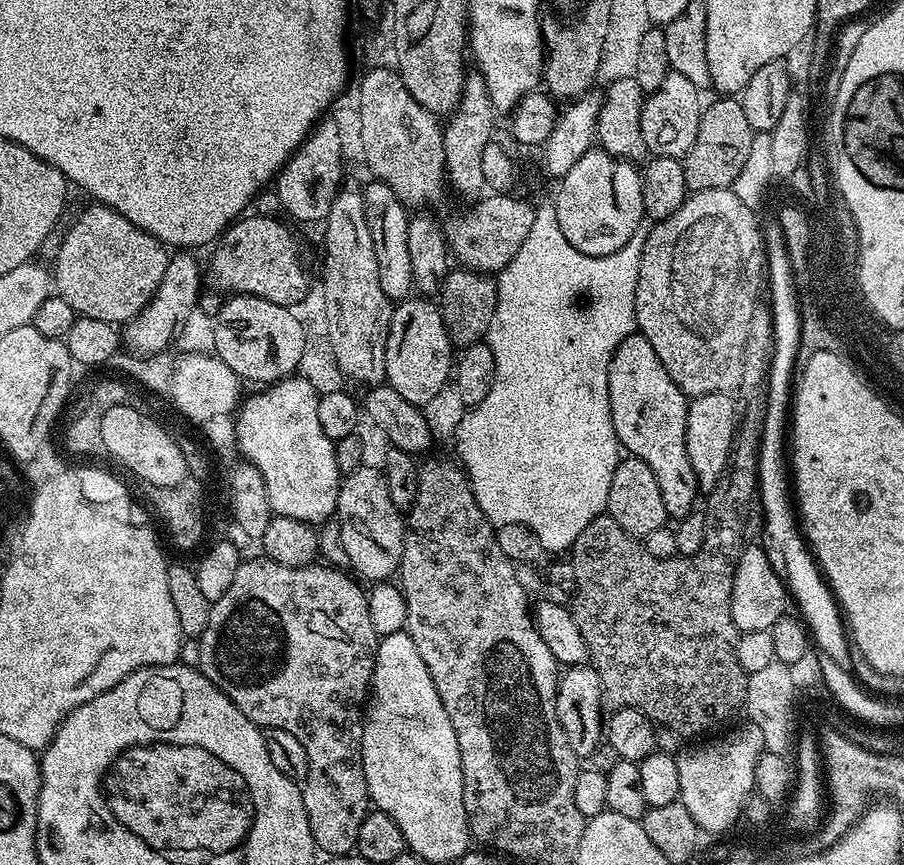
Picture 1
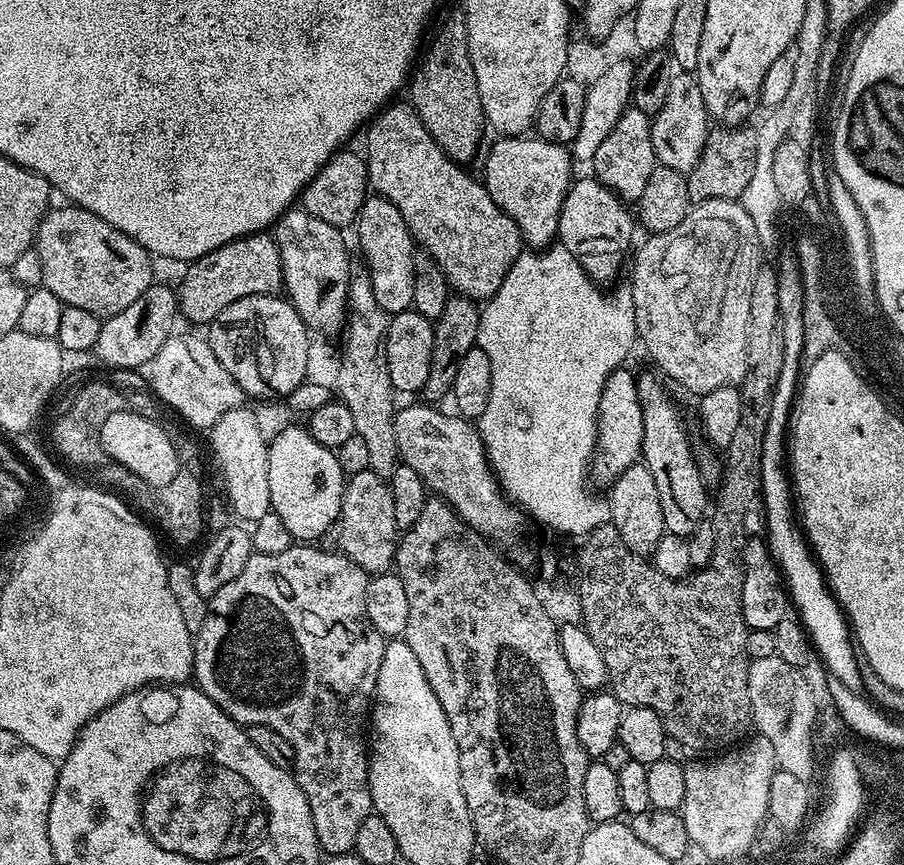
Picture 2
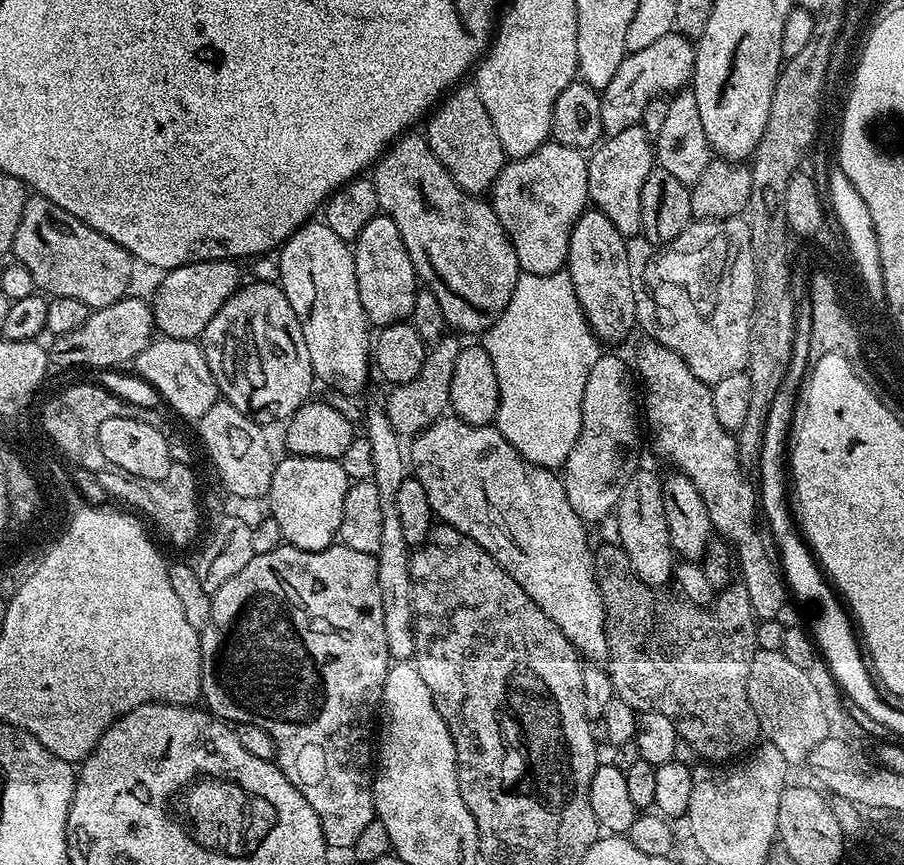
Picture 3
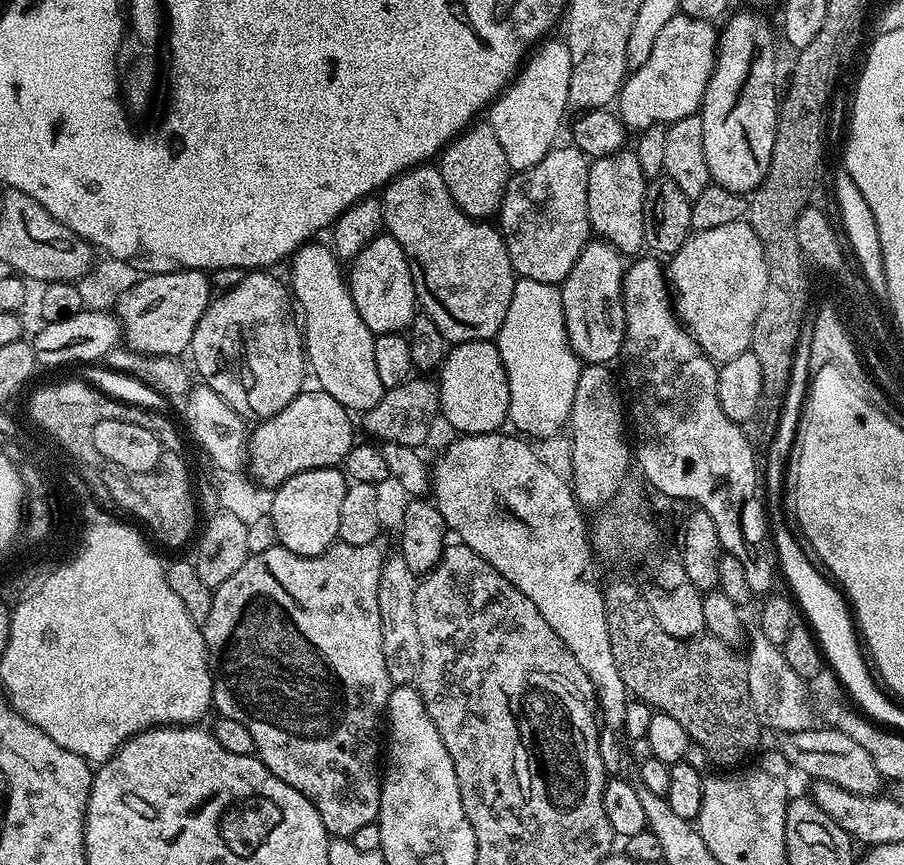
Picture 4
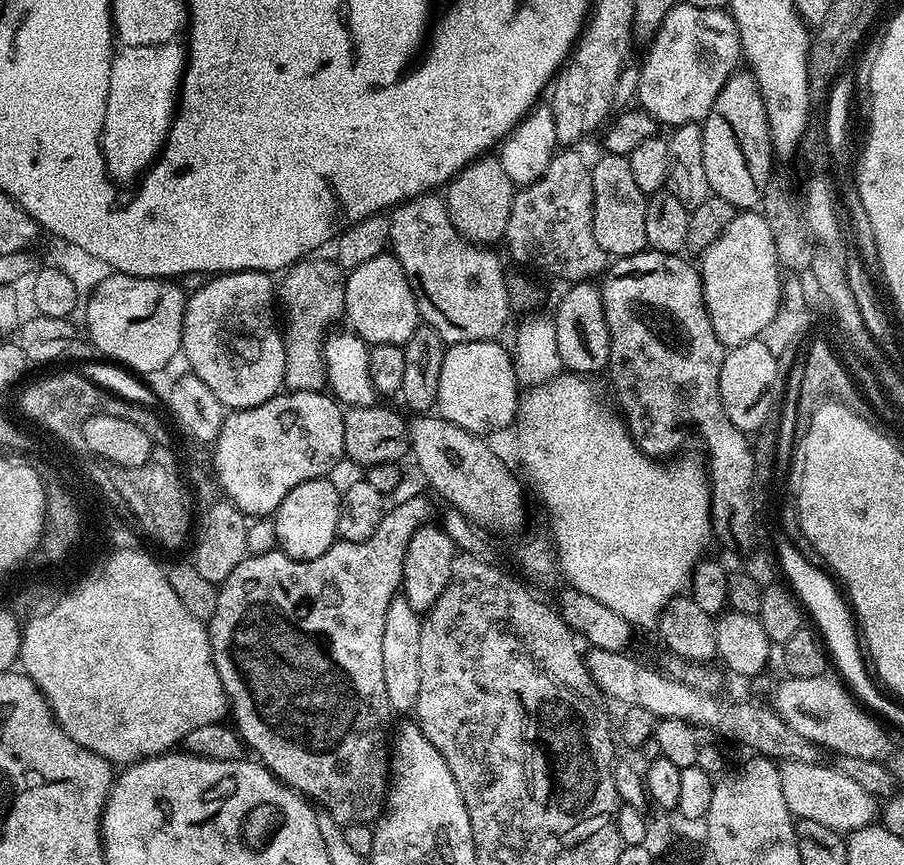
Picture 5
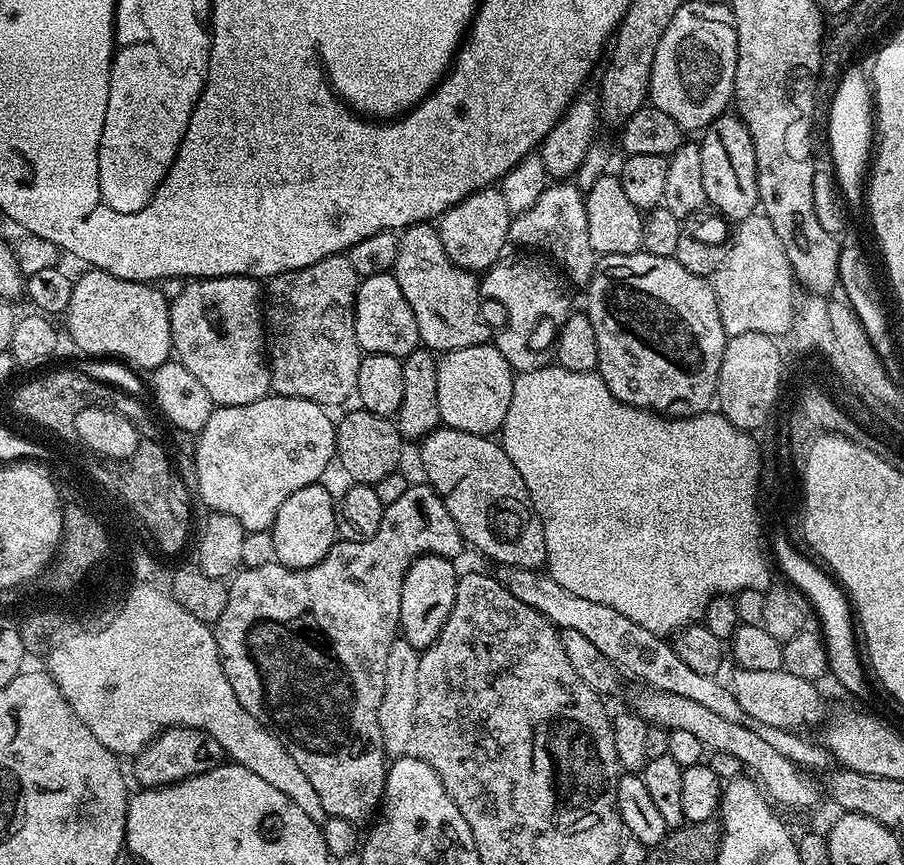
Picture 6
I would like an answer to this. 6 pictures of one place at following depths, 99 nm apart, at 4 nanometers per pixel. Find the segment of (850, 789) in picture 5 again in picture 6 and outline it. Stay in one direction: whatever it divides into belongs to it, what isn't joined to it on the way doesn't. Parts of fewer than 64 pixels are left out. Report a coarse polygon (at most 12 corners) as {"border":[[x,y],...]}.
{"border":[[642,691],[637,716],[690,730],[734,754],[769,801],[808,808],[822,792],[805,769],[745,726],[679,694]]}

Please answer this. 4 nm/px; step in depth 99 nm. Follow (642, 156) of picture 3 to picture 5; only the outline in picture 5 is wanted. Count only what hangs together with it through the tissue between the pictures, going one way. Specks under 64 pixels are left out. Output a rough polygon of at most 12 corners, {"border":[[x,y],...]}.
{"border":[[626,156],[591,165],[595,241],[609,258],[648,248],[649,197]]}

